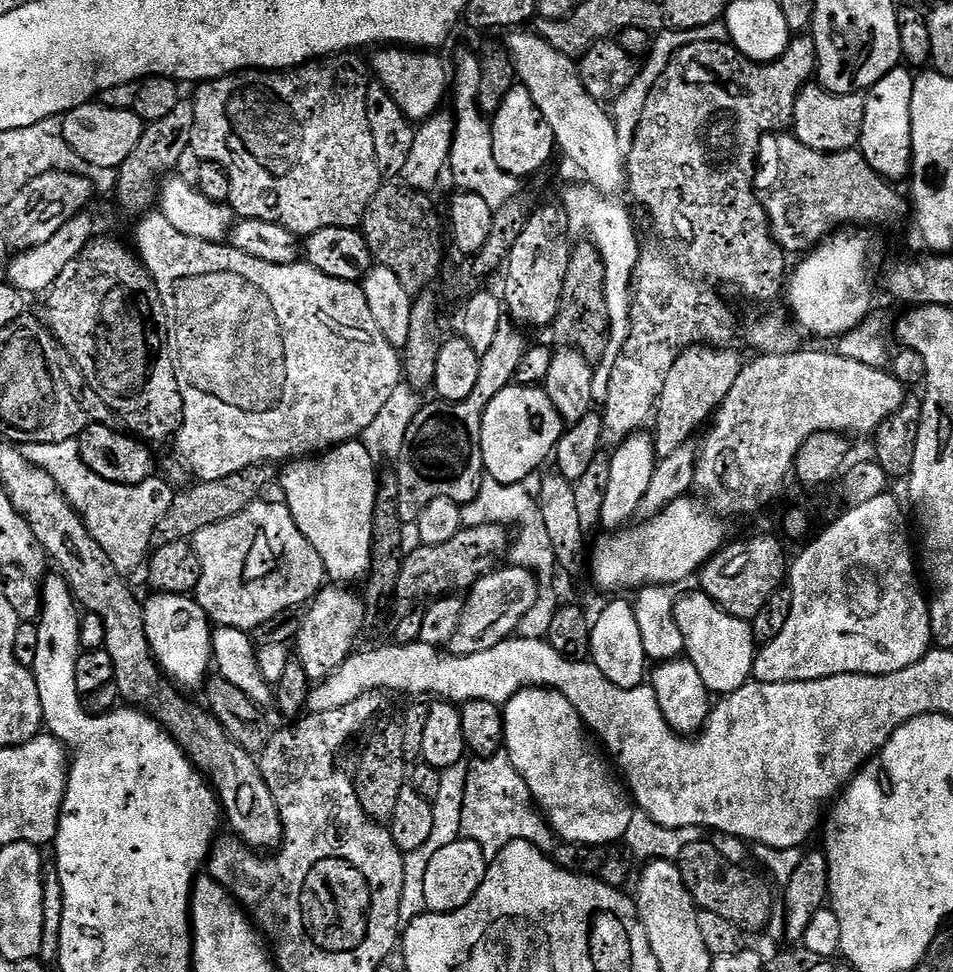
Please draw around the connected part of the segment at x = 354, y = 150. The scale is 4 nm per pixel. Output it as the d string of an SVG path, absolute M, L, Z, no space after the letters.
M337 52L320 57L298 68L287 70L245 70L234 72L231 76L223 76L217 80L205 80L199 85L196 97L190 100L194 110L194 130L190 151L201 162L211 162L222 166L230 178L230 198L228 204L237 217L245 220L265 220L274 222L286 230L306 238L318 230L326 230L330 226L339 228L356 228L363 221L364 211L370 206L370 198L382 187L382 177L378 170L378 162L374 158L374 138L370 135L370 122L366 118L366 98L370 83L370 68L359 60L359 55L352 52Z

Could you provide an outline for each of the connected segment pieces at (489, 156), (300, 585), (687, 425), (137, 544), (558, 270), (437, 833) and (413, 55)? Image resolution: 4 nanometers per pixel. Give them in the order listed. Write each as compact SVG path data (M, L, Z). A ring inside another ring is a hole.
M468 50L460 51L456 56L456 68L454 64L454 94L457 94L453 119L455 134L452 136L448 168L459 191L476 193L493 209L498 209L517 197L519 181L517 177L506 174L494 159L491 121L476 103L476 88L480 82L479 57Z
M251 504L232 518L199 530L190 543L200 563L200 577L194 598L208 615L209 621L222 628L253 630L269 622L282 610L307 605L326 584L322 558L318 558L318 550L314 550L302 530L298 530L287 504Z
M695 344L693 348L680 353L674 366L670 366L670 374L666 374L666 386L662 386L662 394L656 399L654 413L654 443L660 460L670 458L674 450L689 443L693 439L692 435L715 417L717 408L726 394L730 394L734 382L738 382L738 374L745 366L745 361L740 360L734 349L732 346Z
M77 439L28 443L20 449L28 462L46 470L54 478L68 504L83 518L91 537L106 551L121 575L129 575L128 572L145 563L151 549L151 535L171 506L174 488L168 480L153 478L141 484L120 484L100 478L82 462Z
M559 203L544 204L537 212L535 209L529 215L518 242L514 242L514 250L510 250L506 267L502 272L502 304L507 315L517 325L525 329L544 328L547 324L548 327L555 325L562 302L566 270L570 266L570 258L574 251L573 245L568 245L568 238L570 239L570 231L567 214Z
M465 761L455 763L441 771L441 788L437 797L432 800L433 829L430 830L428 841L414 851L405 853L403 864L402 897L399 899L399 920L407 926L414 918L423 915L425 906L425 874L430 859L444 846L461 837L462 803L465 802L465 784L468 777L468 764Z
M384 46L373 60L370 68L375 79L391 94L392 100L408 119L413 122L423 122L430 116L441 111L444 95L450 92L450 68L428 50L409 50L404 46Z

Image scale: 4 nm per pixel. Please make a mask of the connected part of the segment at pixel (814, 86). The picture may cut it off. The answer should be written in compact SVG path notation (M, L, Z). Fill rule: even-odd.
M809 82L798 94L794 102L791 131L802 146L810 146L810 150L819 152L851 152L860 143L862 122L866 114L863 95L851 92L837 96L829 92L819 82Z

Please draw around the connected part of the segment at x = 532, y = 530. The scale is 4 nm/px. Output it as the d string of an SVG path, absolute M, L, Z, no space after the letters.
M486 478L478 490L478 496L470 503L463 505L460 510L460 522L463 527L486 526L487 524L503 524L517 528L516 536L511 541L506 553L511 567L525 568L526 571L536 575L540 589L534 606L526 612L522 625L523 631L528 634L546 634L550 630L550 622L554 619L558 607L556 592L552 589L552 579L558 576L558 565L554 546L550 546L550 538L546 534L546 522L542 522L540 505L530 491L527 492L524 484L503 484L497 480Z

